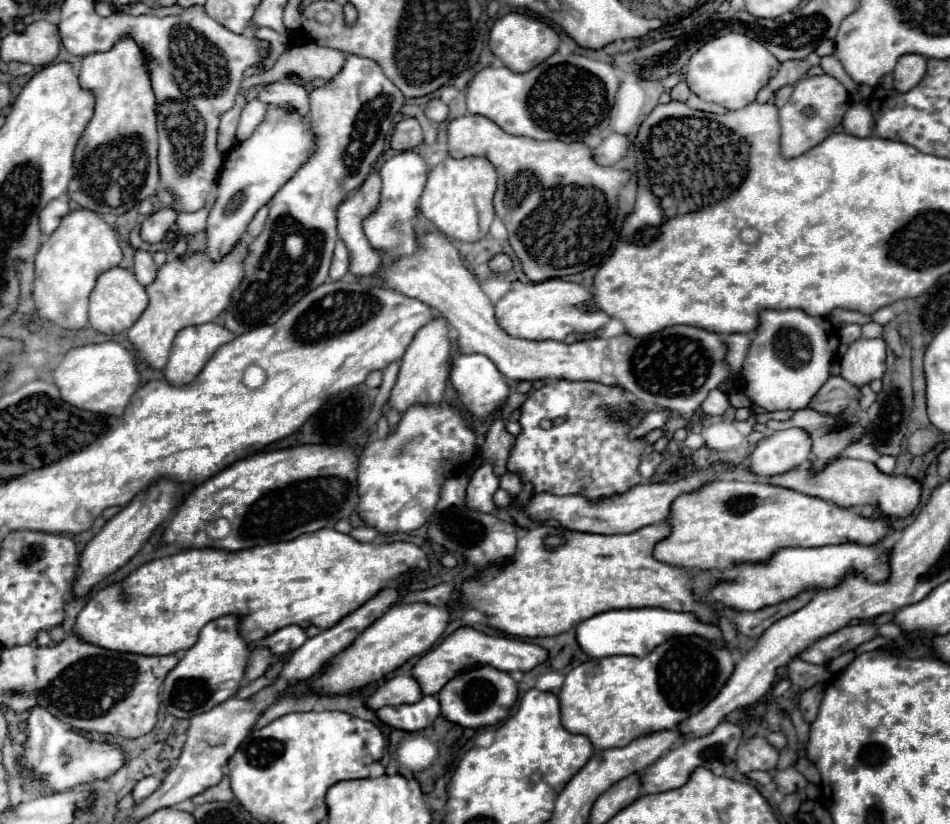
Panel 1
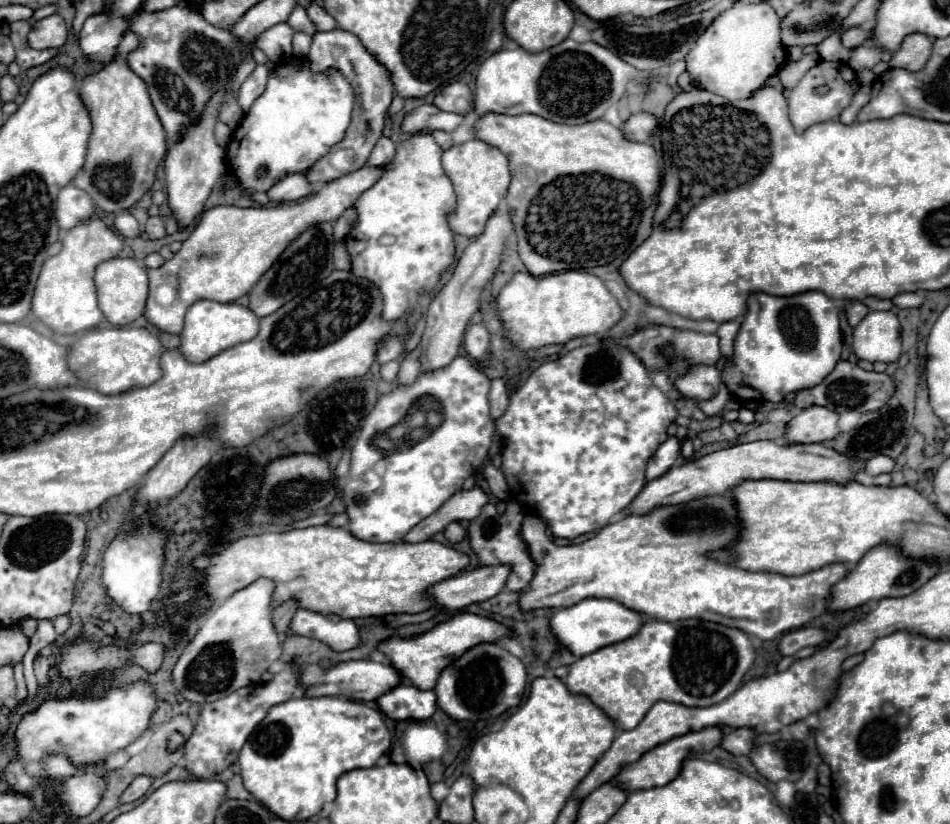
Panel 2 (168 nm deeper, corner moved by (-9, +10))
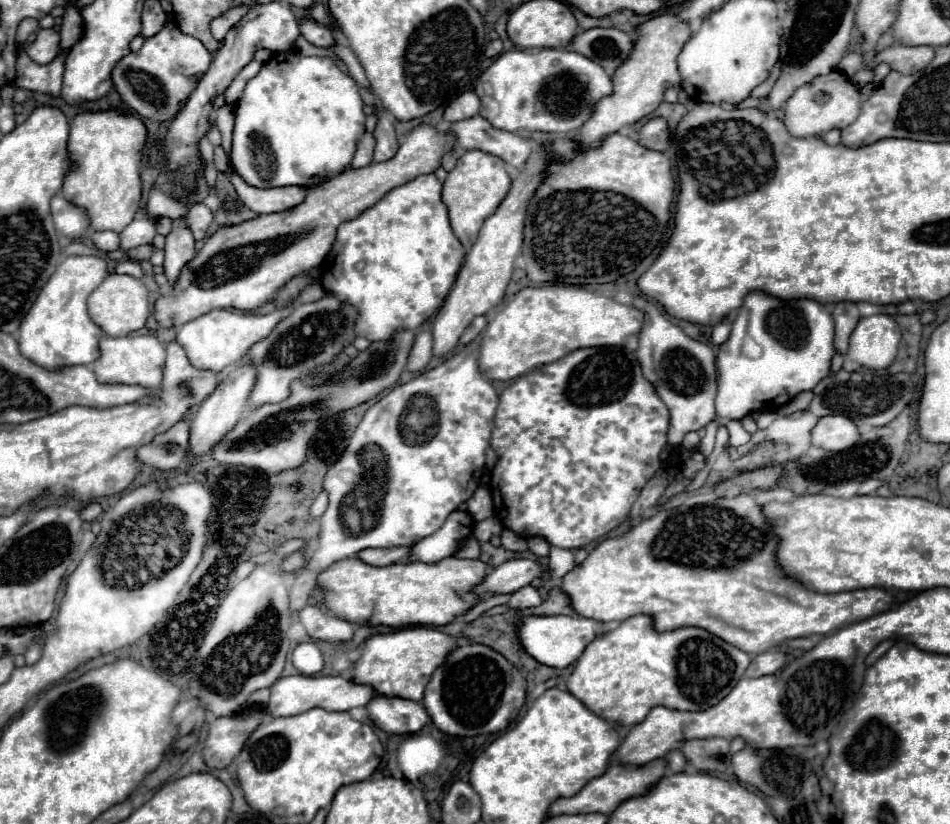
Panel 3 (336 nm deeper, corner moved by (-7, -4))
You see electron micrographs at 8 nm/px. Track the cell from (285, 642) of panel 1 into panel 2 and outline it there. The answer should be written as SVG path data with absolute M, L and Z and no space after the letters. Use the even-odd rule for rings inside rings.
M302 608L296 610L296 614L290 622L290 630L292 630L292 634L316 638L316 640L328 644L336 652L356 648L360 642L360 632L352 620L332 622L324 614L302 610Z

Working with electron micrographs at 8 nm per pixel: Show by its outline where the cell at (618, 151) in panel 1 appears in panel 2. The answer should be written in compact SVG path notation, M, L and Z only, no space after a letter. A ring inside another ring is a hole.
M646 112L634 114L622 126L622 134L630 142L646 142L650 138L650 134L656 130L656 124L658 124L658 120L652 114L646 114Z

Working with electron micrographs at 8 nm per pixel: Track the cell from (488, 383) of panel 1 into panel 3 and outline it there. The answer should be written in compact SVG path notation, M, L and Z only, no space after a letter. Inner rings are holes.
M478 316L478 318L474 318L472 324L466 328L466 332L462 334L460 342L472 342L472 340L486 328L486 324L488 324L488 318L486 318L486 316Z

